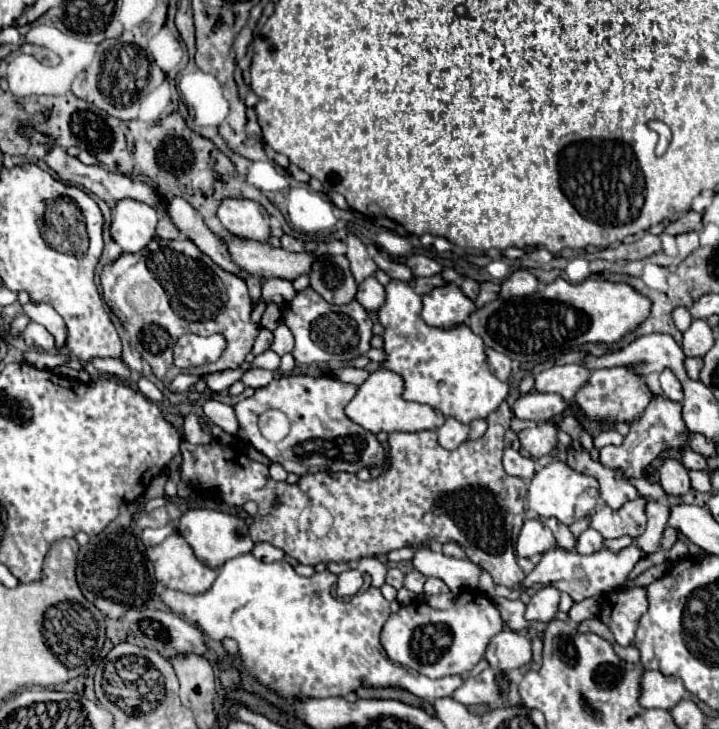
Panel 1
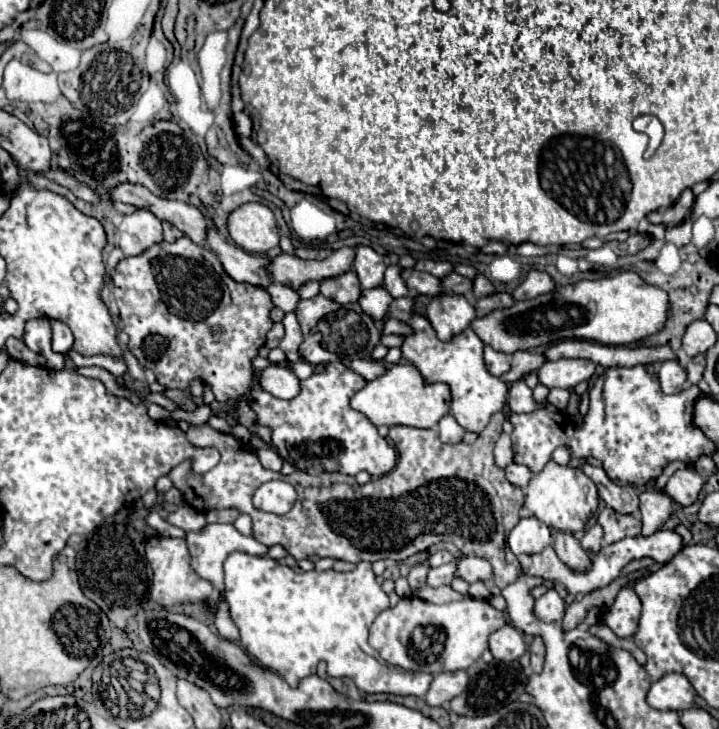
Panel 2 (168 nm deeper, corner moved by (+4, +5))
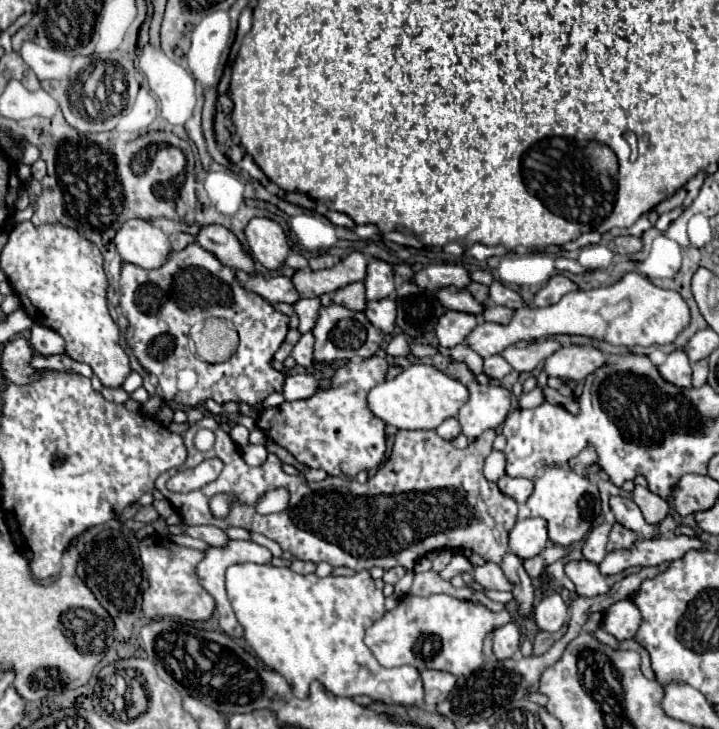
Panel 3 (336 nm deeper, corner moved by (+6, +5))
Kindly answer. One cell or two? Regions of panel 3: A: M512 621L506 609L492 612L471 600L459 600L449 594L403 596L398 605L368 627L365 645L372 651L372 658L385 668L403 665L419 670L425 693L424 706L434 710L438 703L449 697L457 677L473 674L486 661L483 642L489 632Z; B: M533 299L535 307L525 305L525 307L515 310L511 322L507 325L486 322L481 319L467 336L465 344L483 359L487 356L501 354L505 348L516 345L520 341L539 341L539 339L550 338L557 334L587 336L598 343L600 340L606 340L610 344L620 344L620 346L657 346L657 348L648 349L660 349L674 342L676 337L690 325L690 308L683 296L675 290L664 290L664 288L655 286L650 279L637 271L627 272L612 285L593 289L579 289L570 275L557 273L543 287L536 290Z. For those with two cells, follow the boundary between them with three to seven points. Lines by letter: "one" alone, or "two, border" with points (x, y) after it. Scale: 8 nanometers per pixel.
A: two, border (419, 671), (433, 668), (448, 671), (457, 676)
B: two, border (578, 289), (566, 293), (555, 303), (535, 307)

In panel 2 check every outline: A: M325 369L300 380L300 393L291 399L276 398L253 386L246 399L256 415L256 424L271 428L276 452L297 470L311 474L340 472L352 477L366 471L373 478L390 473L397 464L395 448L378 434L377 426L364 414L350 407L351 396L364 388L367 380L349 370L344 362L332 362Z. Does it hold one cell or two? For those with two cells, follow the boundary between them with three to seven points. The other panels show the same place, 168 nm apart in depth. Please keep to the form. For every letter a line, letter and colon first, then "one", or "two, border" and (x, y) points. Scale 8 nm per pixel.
A: one

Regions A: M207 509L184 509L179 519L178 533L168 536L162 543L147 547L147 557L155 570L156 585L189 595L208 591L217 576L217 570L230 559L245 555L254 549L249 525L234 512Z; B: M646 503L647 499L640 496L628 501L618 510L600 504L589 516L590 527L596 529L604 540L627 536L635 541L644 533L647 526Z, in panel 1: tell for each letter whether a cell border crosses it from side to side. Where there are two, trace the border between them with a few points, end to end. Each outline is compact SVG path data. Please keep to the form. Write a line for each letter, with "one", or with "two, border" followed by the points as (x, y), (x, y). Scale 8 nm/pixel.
A: two, border (178, 532), (191, 548), (192, 553), (205, 565), (216, 570)
B: one

